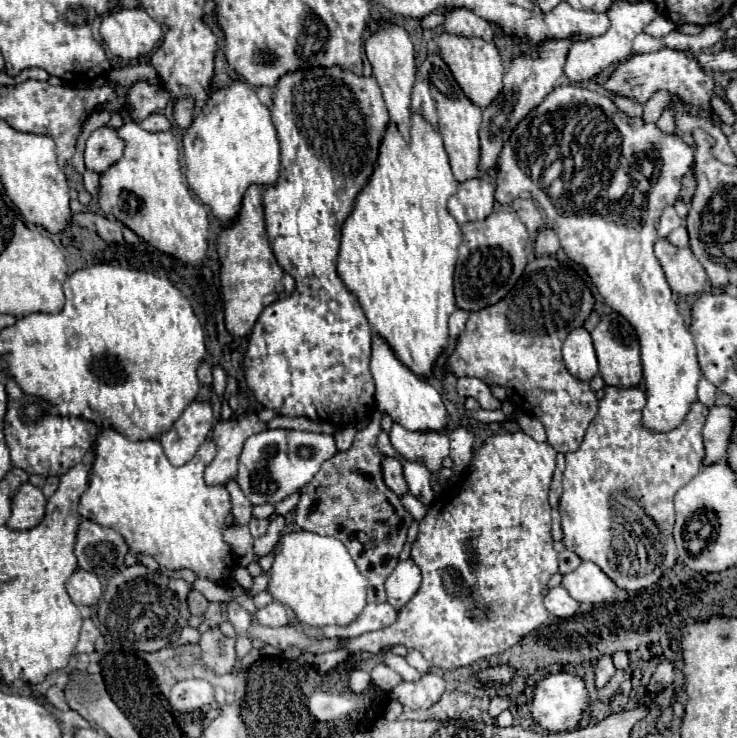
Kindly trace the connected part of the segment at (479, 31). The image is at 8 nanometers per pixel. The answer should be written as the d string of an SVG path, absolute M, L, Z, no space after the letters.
M452 8L452 10L446 14L444 28L446 28L450 34L476 36L476 38L482 38L482 40L488 40L488 42L494 38L494 32L492 32L490 22L486 22L486 20L480 18L480 16L476 16L476 14L474 14L472 10L468 10L468 8Z

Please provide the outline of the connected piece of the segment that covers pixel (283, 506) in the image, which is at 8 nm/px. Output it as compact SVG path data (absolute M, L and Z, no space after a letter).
M294 492L292 496L286 496L280 504L276 504L276 506L274 506L274 508L276 508L276 510L274 510L274 514L288 514L292 508L296 508L296 504L298 504L300 496L302 496L300 492Z

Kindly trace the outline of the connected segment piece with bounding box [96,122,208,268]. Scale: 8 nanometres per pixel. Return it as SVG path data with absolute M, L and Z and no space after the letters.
M136 122L124 124L124 128L118 130L118 136L126 140L124 156L116 164L112 164L106 172L100 174L100 184L96 194L98 206L106 214L116 216L116 220L128 226L134 234L138 234L150 246L166 254L172 254L182 264L202 268L206 260L206 250L208 250L208 212L204 204L190 194L190 188L184 180L180 160L178 160L180 150L178 150L176 136L172 132L146 132Z

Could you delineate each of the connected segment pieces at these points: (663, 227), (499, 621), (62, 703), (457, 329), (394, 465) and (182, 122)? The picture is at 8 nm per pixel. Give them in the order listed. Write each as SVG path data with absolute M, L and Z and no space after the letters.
M668 206L668 208L662 212L660 224L658 224L658 234L664 238L664 236L668 236L674 228L678 228L678 226L682 226L682 224L684 224L684 220L676 214L674 206Z
M502 432L486 438L474 450L470 468L454 494L450 494L450 502L440 512L428 512L420 520L420 532L410 552L410 558L422 572L422 584L414 598L398 612L392 626L346 640L338 648L352 654L376 654L384 646L402 644L408 652L422 652L434 666L454 670L508 650L536 630L548 618L542 588L558 572L558 552L552 548L548 504L554 468L556 450L550 444L538 444L524 432Z
M50 686L50 690L46 692L46 696L44 696L54 708L58 708L58 710L68 710L68 704L66 704L66 698L64 698L64 692L58 688L58 686Z
M454 310L454 314L450 316L448 328L450 328L450 340L452 340L452 342L454 342L454 340L460 336L460 332L464 330L466 320L468 320L468 312L464 312L464 310Z
M384 456L382 458L382 474L384 474L384 482L386 486L396 492L398 496L402 496L408 488L406 488L406 480L402 476L402 464L400 460L396 458L390 458L390 456Z
M184 96L178 98L174 102L174 120L178 122L178 126L182 130L186 130L194 118L194 108L196 108L196 100L192 96Z

